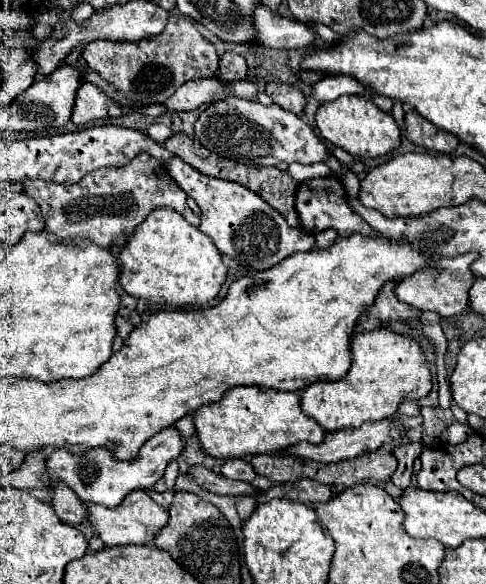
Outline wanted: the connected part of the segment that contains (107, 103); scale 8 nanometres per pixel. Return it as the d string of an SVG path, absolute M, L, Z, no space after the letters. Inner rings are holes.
M83 82L81 88L77 90L77 100L73 106L73 116L71 120L79 126L99 120L99 118L113 118L121 116L123 108L115 104L107 94L103 94L95 84Z

